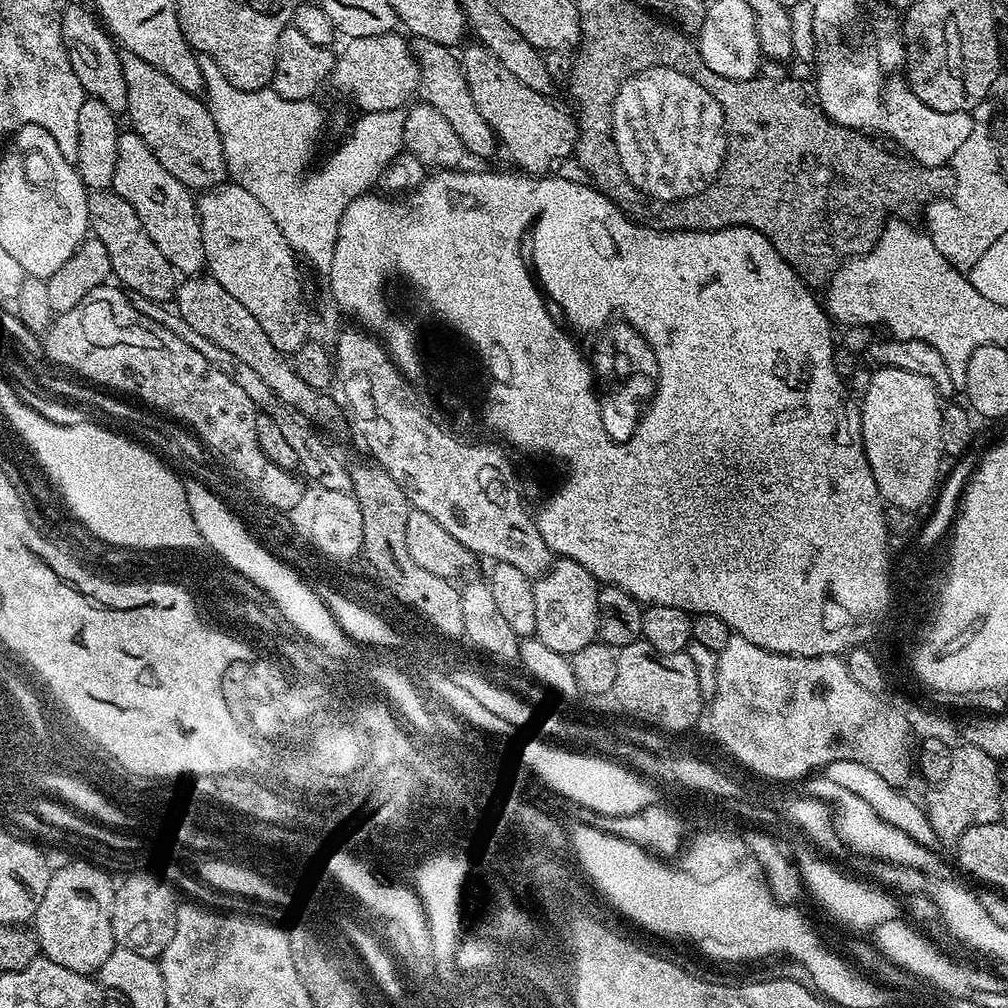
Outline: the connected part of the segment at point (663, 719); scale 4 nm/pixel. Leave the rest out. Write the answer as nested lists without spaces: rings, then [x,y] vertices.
[[[641,638],[635,640],[633,644],[622,646],[615,653],[616,665],[611,699],[616,699],[616,704],[624,712],[629,712],[632,716],[637,716],[640,720],[645,720],[648,724],[653,724],[656,728],[661,728],[664,732],[684,732],[687,728],[692,728],[696,723],[701,723],[702,713],[706,708],[706,700],[702,695],[702,689],[698,682],[698,674],[692,659],[687,651],[683,652],[659,652],[654,650]]]

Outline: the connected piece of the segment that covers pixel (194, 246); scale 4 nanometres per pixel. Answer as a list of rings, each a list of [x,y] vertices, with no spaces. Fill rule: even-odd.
[[[131,130],[121,131],[118,138],[118,156],[114,162],[114,178],[111,191],[117,192],[130,206],[134,206],[134,214],[142,218],[142,226],[146,234],[150,234],[150,242],[162,250],[166,262],[181,277],[187,278],[205,271],[204,247],[202,246],[202,230],[200,218],[196,215],[196,203],[193,193],[138,138]]]

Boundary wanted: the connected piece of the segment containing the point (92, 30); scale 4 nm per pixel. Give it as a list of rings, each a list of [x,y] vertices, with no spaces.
[[[69,3],[62,14],[62,42],[68,51],[70,66],[74,66],[78,82],[91,99],[110,106],[110,110],[117,114],[127,113],[126,78],[122,78],[117,45],[98,23],[97,17],[87,7],[85,8],[80,4]]]

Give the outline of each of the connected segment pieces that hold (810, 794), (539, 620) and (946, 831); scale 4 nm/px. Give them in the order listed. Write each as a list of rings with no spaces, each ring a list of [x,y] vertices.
[[[813,774],[803,781],[802,787],[805,797],[822,800],[831,807],[832,821],[836,824],[841,845],[847,851],[849,848],[849,853],[885,860],[887,864],[904,864],[906,858],[912,858],[917,854],[917,849],[905,832],[890,826],[890,822],[882,822],[882,818],[878,818],[878,814],[874,814],[874,810],[862,798],[857,798],[854,794],[848,796],[848,790],[837,786],[830,778],[822,774]]]
[[[563,558],[553,559],[547,572],[535,577],[532,589],[534,590],[534,622],[536,623],[534,636],[535,639],[542,642],[542,646],[550,646],[550,650],[570,658],[576,651],[582,650],[584,646],[590,646],[597,639],[596,594],[598,581],[585,568],[578,566],[578,562]]]
[[[963,743],[951,751],[950,770],[944,782],[930,788],[924,809],[930,818],[934,832],[942,842],[952,842],[960,838],[972,825],[997,823],[1001,819],[999,763],[982,748]]]

